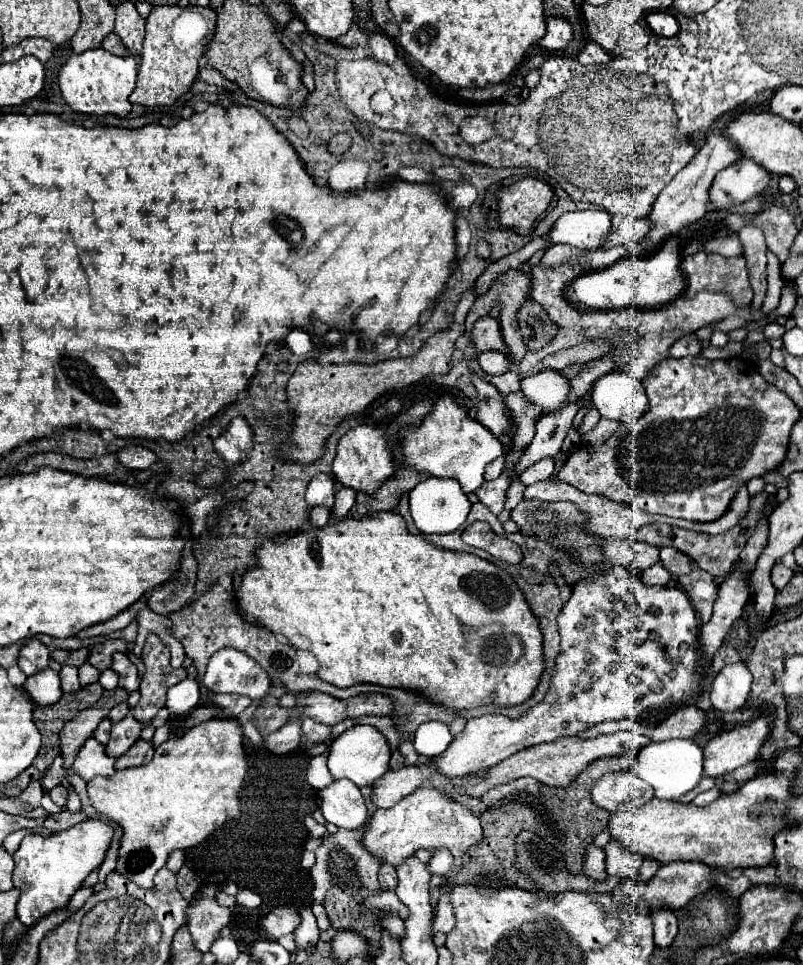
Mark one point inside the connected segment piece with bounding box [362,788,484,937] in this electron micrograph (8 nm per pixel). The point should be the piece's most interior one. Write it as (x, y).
(427, 819)

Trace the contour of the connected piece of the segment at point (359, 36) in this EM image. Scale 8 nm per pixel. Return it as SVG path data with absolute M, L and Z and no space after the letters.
M352 24L350 30L348 30L344 36L340 36L338 42L340 42L342 46L348 46L348 48L354 48L354 46L366 46L366 44L368 44L368 36L366 36L356 24Z

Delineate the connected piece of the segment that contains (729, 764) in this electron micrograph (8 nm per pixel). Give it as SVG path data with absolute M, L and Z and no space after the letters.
M762 712L760 718L750 720L746 726L732 728L730 732L716 734L704 748L704 776L720 778L754 758L770 734L772 716L770 712Z

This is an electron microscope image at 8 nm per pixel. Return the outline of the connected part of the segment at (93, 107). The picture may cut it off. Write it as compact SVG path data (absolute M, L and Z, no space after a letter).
M104 48L86 50L82 54L74 54L68 58L68 62L62 66L58 74L58 84L64 100L74 112L98 114L98 116L114 114L124 118L132 108L128 96L136 86L136 60L132 56L128 58L114 56Z

